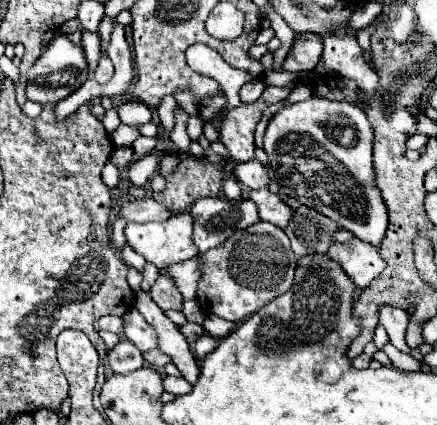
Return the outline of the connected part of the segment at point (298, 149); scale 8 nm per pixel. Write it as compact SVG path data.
M312 96L304 102L284 106L278 110L264 132L264 152L268 154L268 166L280 184L280 192L296 198L300 204L318 210L332 218L338 226L352 232L356 238L378 246L386 234L388 208L374 182L372 168L372 128L360 106L350 102L332 102Z

